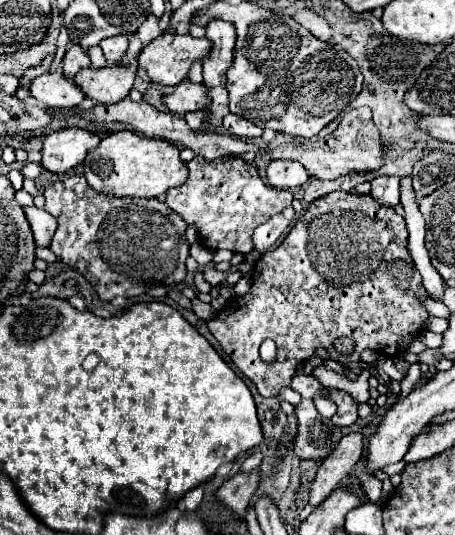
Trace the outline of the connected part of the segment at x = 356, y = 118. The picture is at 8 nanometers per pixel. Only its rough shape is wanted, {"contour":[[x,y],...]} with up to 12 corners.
{"contour":[[352,108],[334,134],[280,144],[272,158],[300,162],[320,180],[382,166],[372,110]]}

